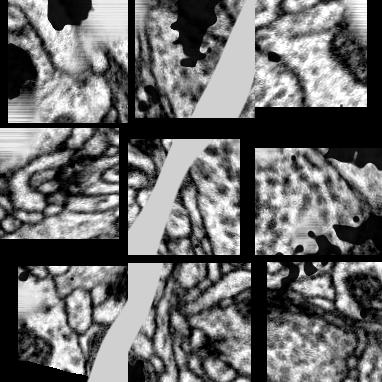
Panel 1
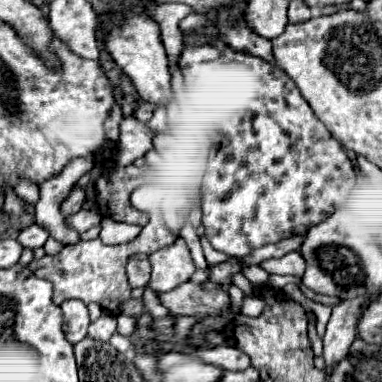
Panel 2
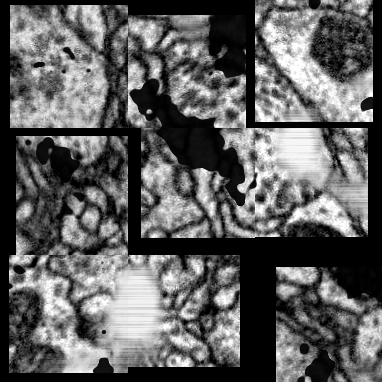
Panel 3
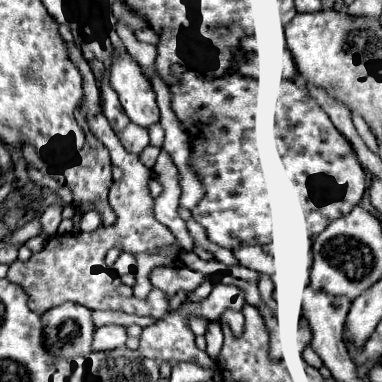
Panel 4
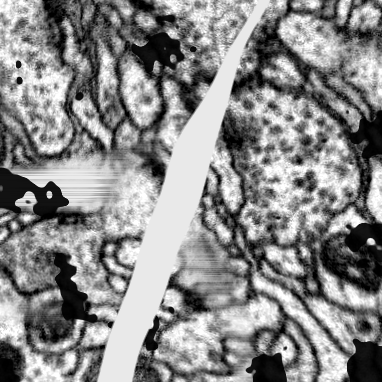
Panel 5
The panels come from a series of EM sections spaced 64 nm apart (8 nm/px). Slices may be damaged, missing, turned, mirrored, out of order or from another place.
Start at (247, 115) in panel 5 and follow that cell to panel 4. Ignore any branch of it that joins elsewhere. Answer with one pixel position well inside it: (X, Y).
(292, 169)

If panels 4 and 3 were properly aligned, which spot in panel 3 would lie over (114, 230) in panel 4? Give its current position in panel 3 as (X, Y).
(153, 210)

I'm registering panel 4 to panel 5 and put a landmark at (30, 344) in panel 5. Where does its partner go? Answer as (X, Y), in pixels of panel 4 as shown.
(39, 358)

